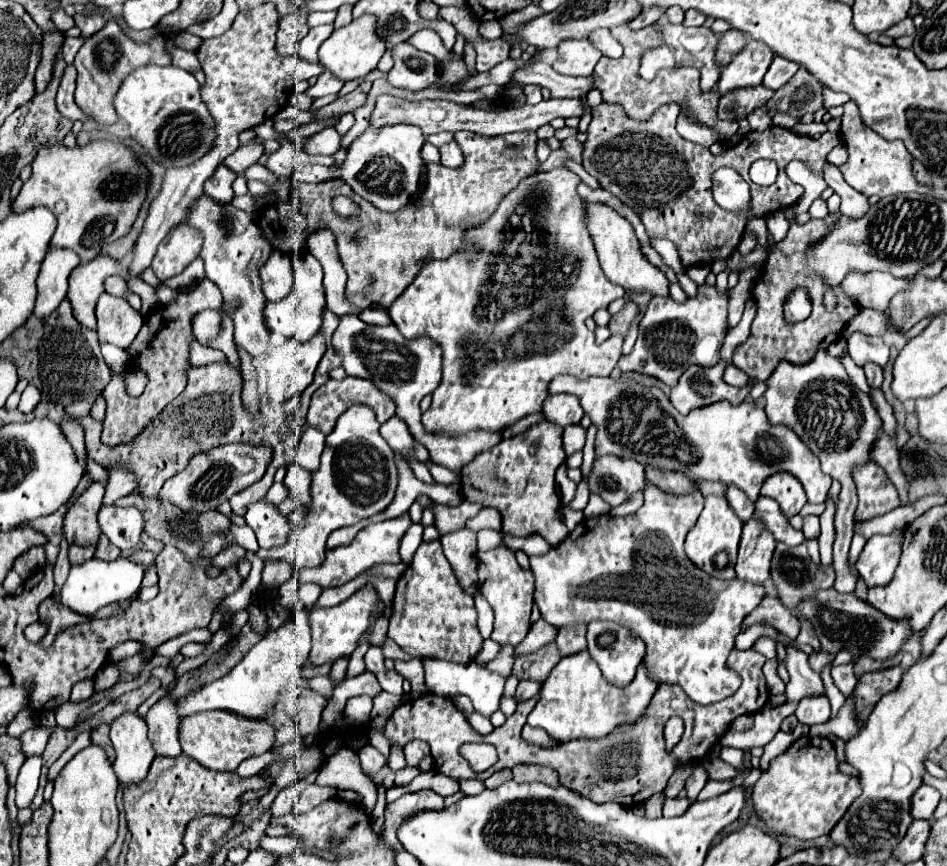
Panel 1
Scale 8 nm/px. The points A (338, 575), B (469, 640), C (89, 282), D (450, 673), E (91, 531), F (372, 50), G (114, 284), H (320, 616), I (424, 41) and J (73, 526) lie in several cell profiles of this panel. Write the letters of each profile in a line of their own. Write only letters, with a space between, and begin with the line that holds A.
A
B
C
D
E J
F
G
H
I

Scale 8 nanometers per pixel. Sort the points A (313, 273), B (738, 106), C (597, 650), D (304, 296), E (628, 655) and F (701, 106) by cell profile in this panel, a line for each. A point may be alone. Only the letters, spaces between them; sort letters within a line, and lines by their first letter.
A D
B
C E
F

